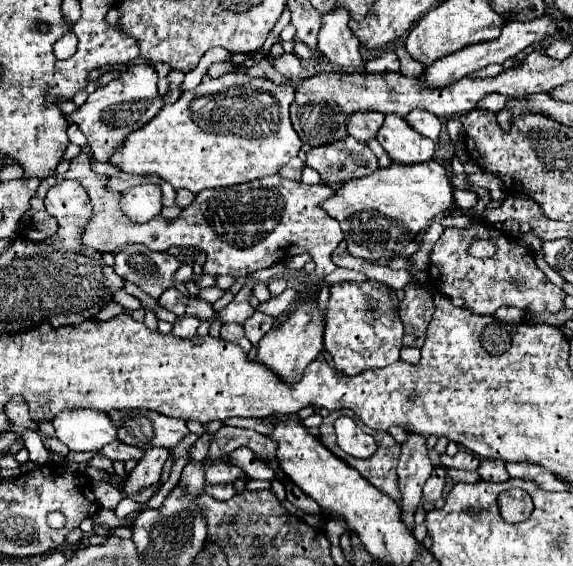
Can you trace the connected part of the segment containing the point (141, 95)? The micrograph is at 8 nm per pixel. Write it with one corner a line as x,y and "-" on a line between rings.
127,65
127,69
121,71
119,79
91,93
87,101
81,107
77,107
77,111
69,117
85,133
93,157
97,161
109,161
111,153
119,149
123,139
131,131
141,129
145,123
149,123
159,113
163,103
163,97
157,93
155,69
149,65

